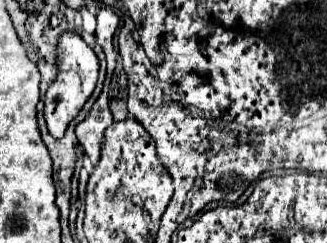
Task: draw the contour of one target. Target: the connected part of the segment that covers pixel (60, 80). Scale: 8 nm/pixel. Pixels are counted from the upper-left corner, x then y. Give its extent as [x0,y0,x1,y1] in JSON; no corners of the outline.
[44,32,98,138]

